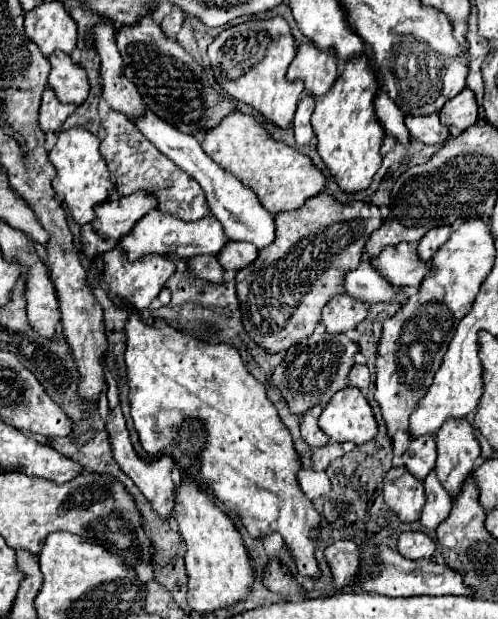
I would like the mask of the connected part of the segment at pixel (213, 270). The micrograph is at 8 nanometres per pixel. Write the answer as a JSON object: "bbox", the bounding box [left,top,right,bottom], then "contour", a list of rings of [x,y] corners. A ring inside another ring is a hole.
{"bbox":[188,255,224,283],"contour":[[[198,255],[198,257],[190,259],[188,265],[196,277],[202,277],[202,279],[212,281],[212,283],[222,283],[224,267],[218,263],[216,255]]]}

